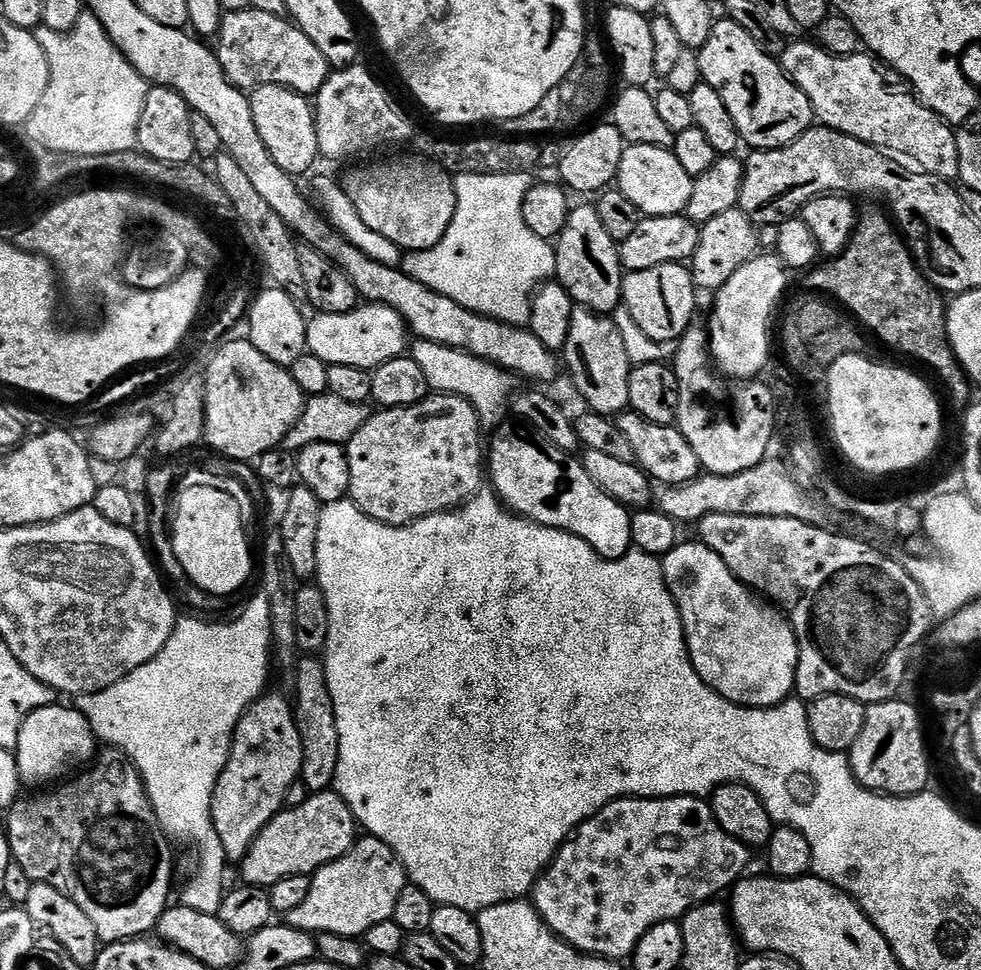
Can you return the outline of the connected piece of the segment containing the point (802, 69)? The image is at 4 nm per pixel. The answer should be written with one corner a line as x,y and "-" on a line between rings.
796,38
788,42
785,52
778,59
784,73
800,87
806,98
810,98
812,115
823,127
833,128
850,138
873,144
881,152
895,156
911,167
925,172
927,176
936,177
937,180
952,182
959,177
958,142
956,132
949,121
928,109
907,87
895,88
894,85
888,84
887,78
884,77
885,69
877,57
871,54
835,56
811,39
804,39
808,38

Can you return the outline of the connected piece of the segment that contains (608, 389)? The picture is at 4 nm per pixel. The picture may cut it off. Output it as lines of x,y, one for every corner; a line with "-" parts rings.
578,306
574,310
574,318
570,318
570,338
566,338
562,364
566,372
572,375
573,386
580,391
581,398
588,403
585,405
591,411
609,418
629,411
633,366
627,360
625,343
611,315

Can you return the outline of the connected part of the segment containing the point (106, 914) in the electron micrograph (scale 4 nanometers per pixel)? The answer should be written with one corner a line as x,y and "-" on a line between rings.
105,747
91,761
90,767
77,776
80,776
77,780
64,782
69,784
56,786
61,788
41,791
44,792
41,796
32,796
29,800
21,798
13,808
7,809
11,859
15,867
17,864
29,876
29,881
49,884
66,894
66,898
94,922
94,930
98,930
98,938
104,944
147,937
170,906
173,845
154,814
140,772
124,752

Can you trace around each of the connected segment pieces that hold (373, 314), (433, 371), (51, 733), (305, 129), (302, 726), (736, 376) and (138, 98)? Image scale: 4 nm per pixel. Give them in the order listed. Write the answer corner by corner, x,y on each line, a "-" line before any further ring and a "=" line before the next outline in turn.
365,303
346,314
322,312
313,317
308,320
307,351
313,352
327,364
358,366
371,370
382,362
405,355
406,345
410,340
410,332
404,319
384,304
=
429,340
413,343
410,355
418,362
418,366
422,366
422,374
426,374
428,387
433,393
466,398
480,415
480,423
485,429
492,430
505,423
510,412
510,397
514,392
513,373
497,368
495,364
490,364
486,360
479,360
469,352
443,348
=
57,702
42,710
34,710
34,714
22,722
22,730
18,730
18,746
14,751
21,781
25,785
48,786
67,777
71,768
83,769
97,755
98,741
90,722
79,707
67,708
63,702
=
284,82
262,84
251,89
250,99
254,126
258,126
258,135
262,137
262,142
266,142
270,158
274,158
274,162
278,162
286,174
303,177
303,172
310,171
316,160
321,159
313,101
=
308,654
297,659
294,675
294,711
298,734
302,738
302,770
299,783
305,784
309,793
326,792
335,785
338,770
338,722
334,718
334,702
330,698
328,669
323,659
=
757,254
742,270
737,270
730,282
722,286
715,297
712,317
706,323
708,346
715,367
725,377
733,380
750,380
759,377
760,371
768,364
768,351
772,340
768,337
768,327
776,312
776,303
788,288
789,269
779,255
=
86,14
82,18
78,18
78,24
74,26
74,30
70,30
66,34
58,34
54,30
46,30
40,26
35,29
34,35
38,46
42,46
42,50
46,54
50,78
46,86
46,94
42,94
42,102
38,102
34,114
28,117
26,121
29,138
34,143
41,144
41,149
44,152
61,152
62,154
70,155
110,155
117,154
118,151
135,149
137,147
138,122
142,118
142,106
146,106
146,98
148,97
150,85
148,81
142,78
142,74
138,74
138,70
134,70
134,66
130,66
130,62
120,53
118,46
114,46
114,42
106,34
102,22
98,22
98,18

